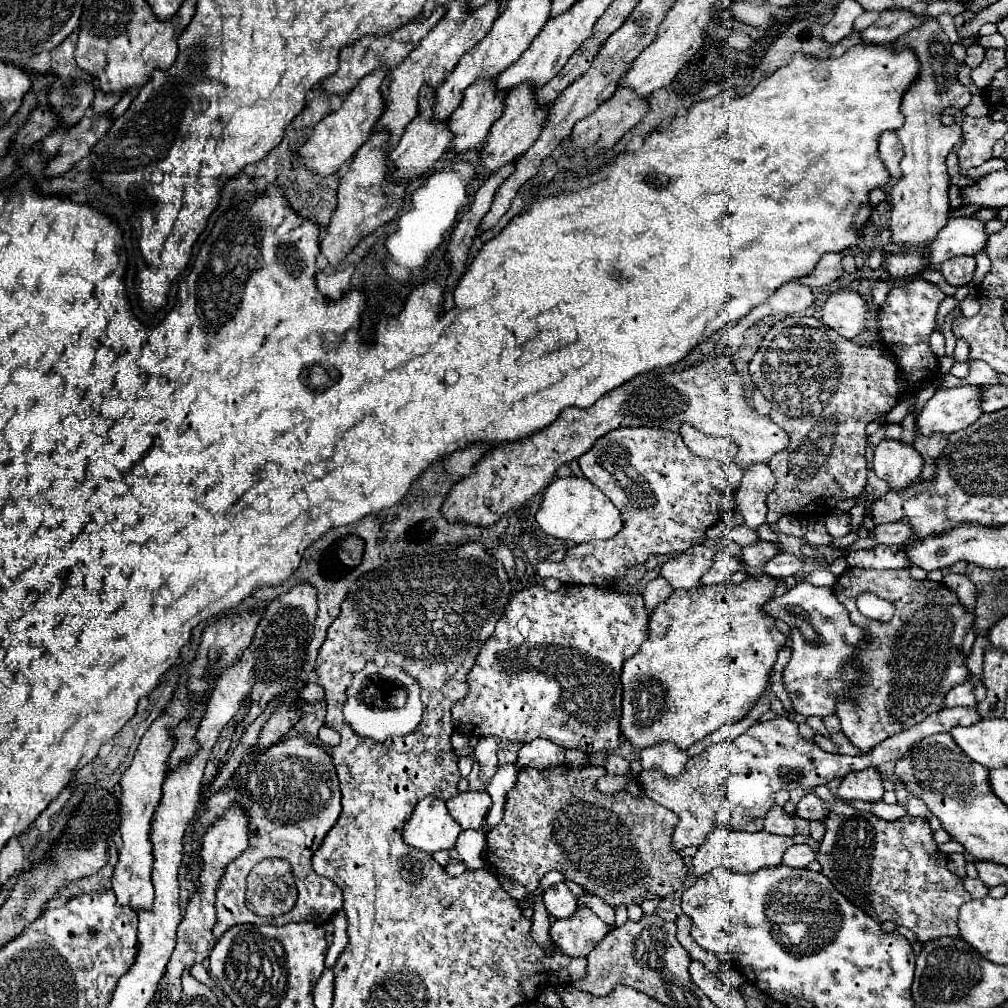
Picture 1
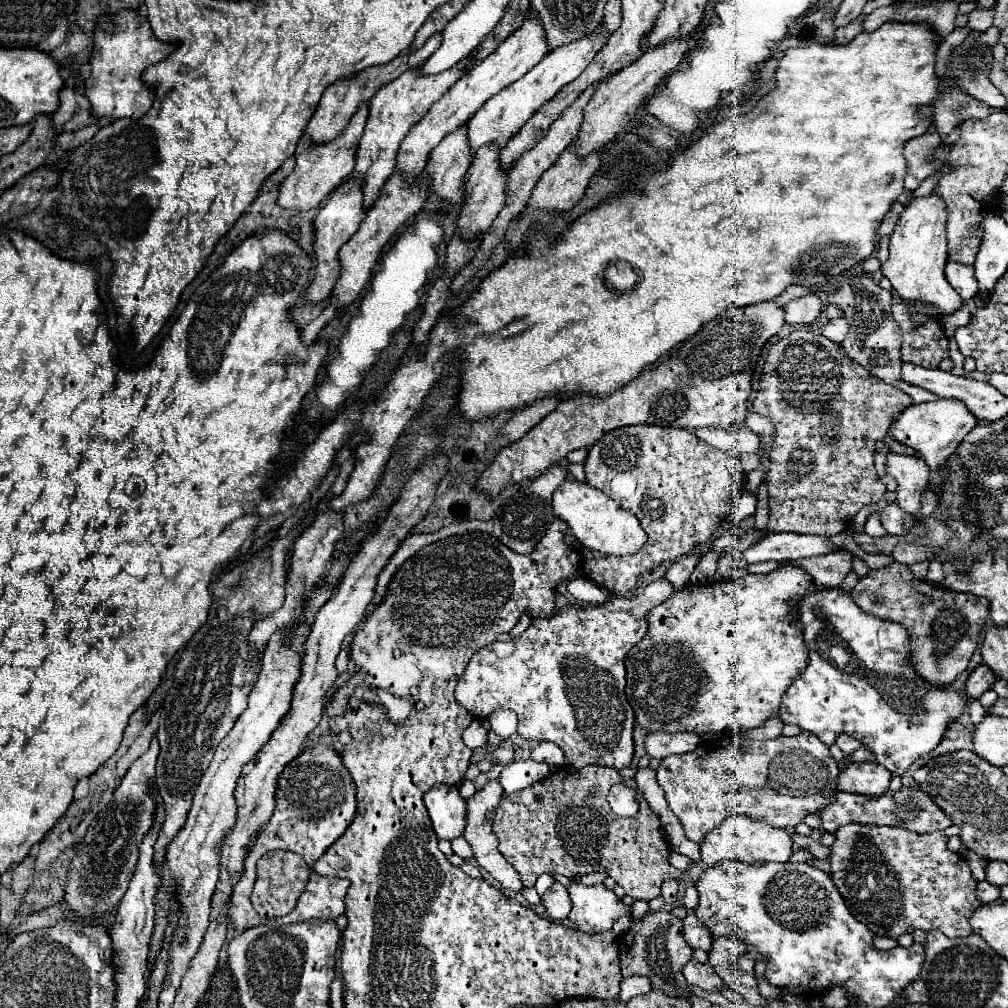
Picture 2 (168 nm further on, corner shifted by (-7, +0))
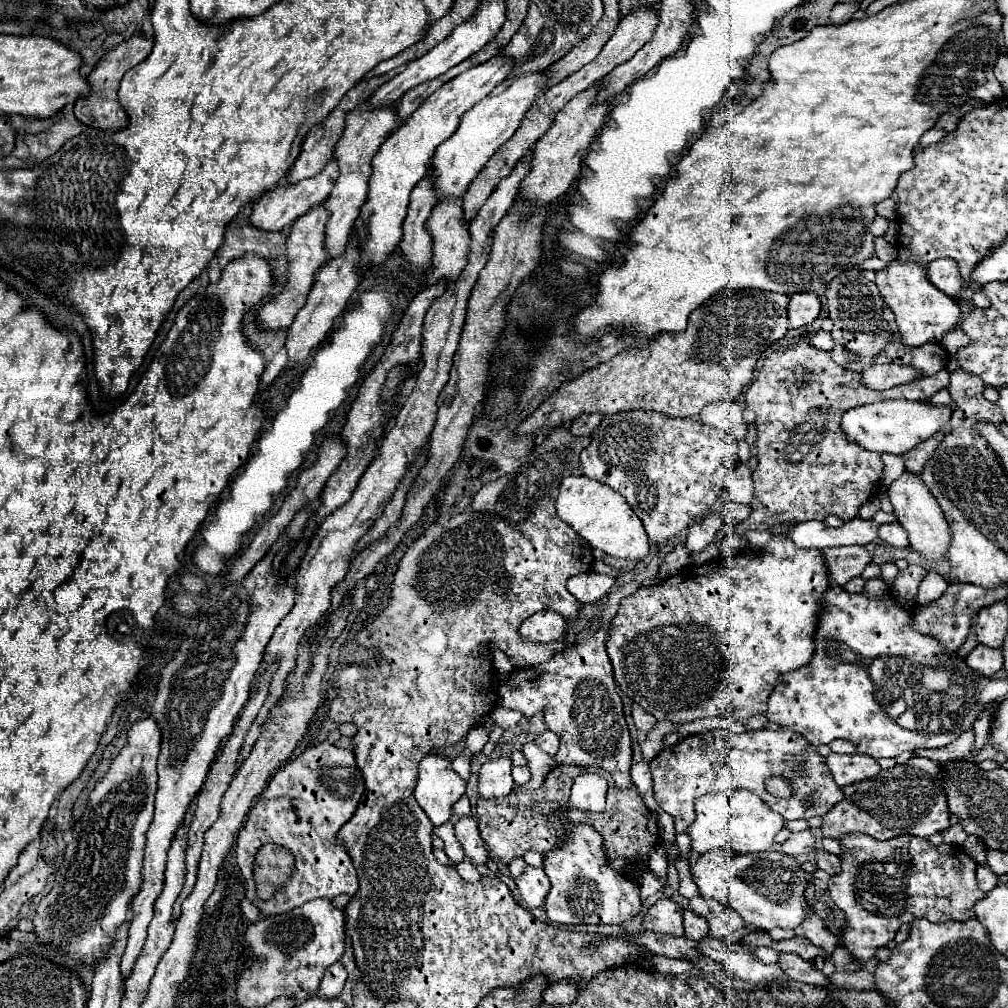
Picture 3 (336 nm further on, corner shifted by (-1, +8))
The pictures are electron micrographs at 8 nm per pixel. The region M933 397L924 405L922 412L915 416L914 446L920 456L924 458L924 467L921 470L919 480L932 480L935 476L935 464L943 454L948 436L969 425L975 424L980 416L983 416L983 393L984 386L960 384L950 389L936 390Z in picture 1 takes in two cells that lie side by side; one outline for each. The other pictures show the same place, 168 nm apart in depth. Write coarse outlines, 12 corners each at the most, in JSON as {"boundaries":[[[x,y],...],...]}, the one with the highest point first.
{"boundaries":[[[984,386],[936,390],[915,416],[921,436],[949,436],[983,416]],[[914,431],[914,446],[924,458],[919,480],[932,480],[948,436]]]}

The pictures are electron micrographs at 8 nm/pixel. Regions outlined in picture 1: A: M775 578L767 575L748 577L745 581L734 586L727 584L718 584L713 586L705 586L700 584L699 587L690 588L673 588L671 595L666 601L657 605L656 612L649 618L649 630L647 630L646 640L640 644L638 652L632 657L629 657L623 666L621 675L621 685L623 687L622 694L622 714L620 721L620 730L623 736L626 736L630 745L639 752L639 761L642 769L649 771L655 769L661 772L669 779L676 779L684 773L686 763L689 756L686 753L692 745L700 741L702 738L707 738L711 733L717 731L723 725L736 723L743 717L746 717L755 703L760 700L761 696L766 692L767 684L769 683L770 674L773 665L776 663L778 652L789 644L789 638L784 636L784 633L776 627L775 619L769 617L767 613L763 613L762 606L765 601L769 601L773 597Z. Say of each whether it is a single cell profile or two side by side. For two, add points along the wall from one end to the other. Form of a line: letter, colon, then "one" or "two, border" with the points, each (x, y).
A: two, border (685, 751), (675, 744), (665, 741), (642, 748), (639, 752)

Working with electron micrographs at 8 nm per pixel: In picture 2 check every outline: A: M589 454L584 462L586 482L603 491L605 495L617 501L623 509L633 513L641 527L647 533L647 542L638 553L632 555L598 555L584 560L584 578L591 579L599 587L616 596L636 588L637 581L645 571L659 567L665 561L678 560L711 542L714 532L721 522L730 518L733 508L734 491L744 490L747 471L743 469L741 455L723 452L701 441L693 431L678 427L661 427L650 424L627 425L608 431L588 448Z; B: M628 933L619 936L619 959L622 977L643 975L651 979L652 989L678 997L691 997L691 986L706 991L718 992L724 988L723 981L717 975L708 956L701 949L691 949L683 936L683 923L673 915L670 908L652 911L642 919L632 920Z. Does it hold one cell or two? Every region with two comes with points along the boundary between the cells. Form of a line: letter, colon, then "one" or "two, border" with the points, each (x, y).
A: one
B: two, border (693, 949), (688, 959), (680, 968), (682, 976), (690, 986)

